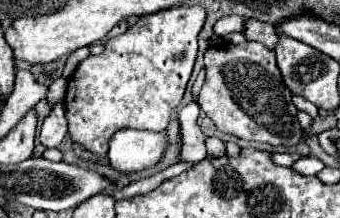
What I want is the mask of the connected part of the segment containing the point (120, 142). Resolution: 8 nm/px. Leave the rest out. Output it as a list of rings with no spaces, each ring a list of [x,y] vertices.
[[[119,129],[109,141],[109,165],[119,173],[137,173],[155,167],[167,151],[165,131]]]

